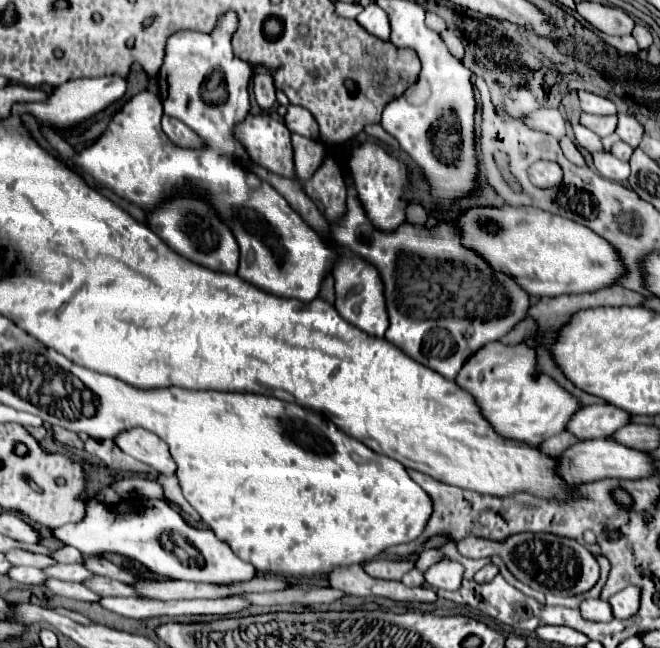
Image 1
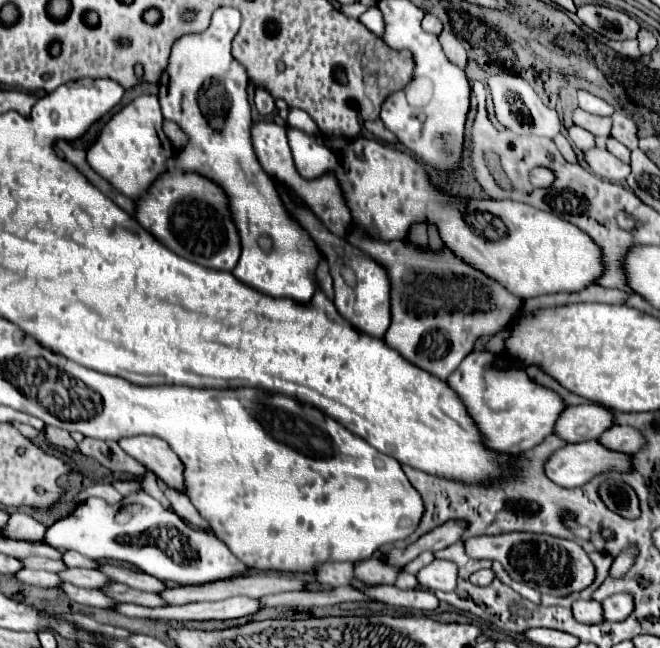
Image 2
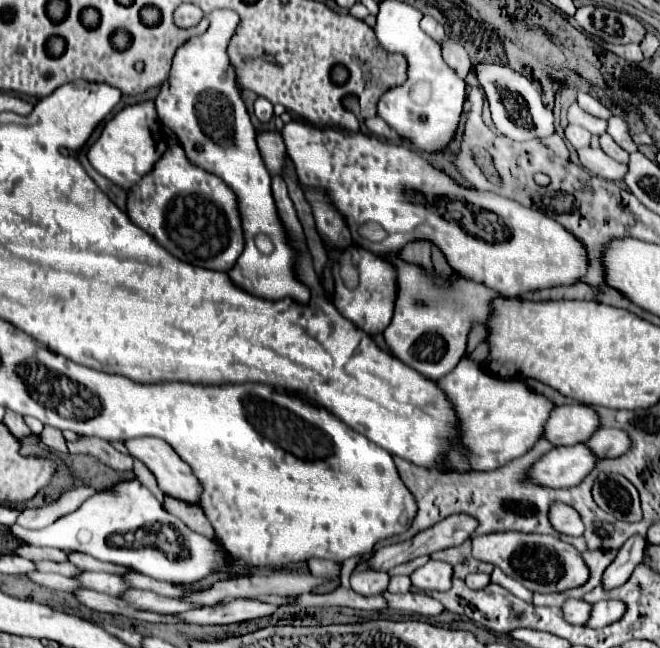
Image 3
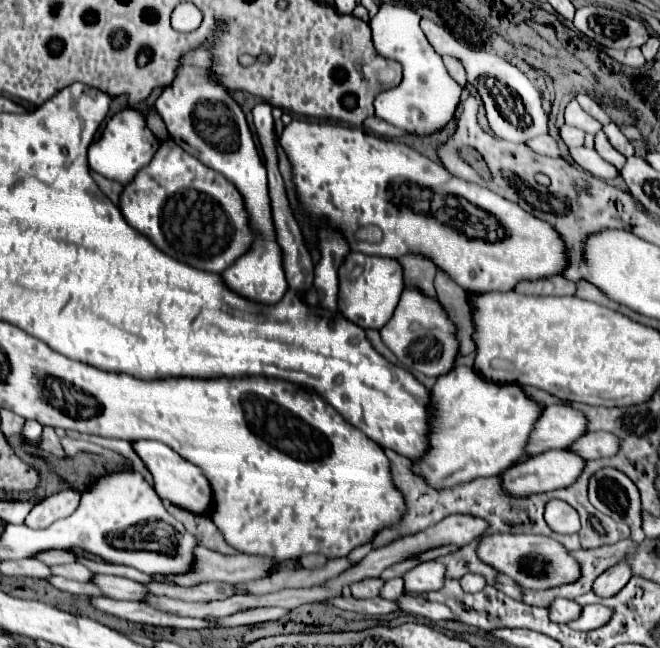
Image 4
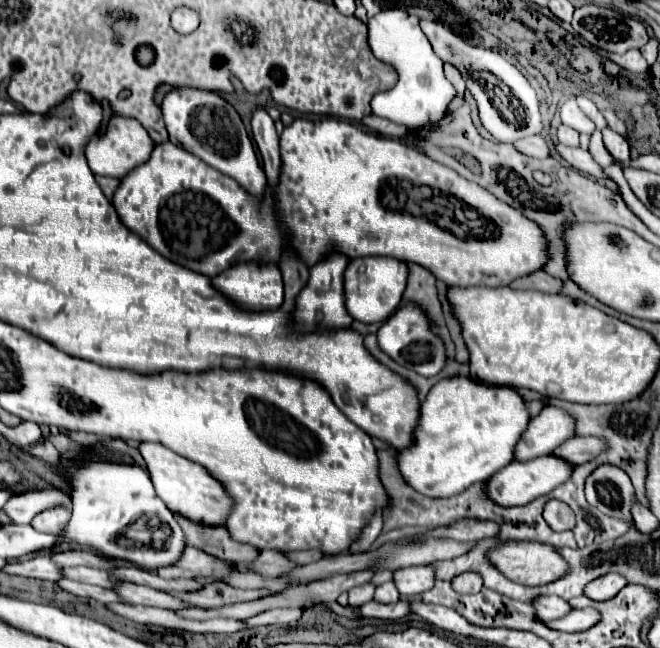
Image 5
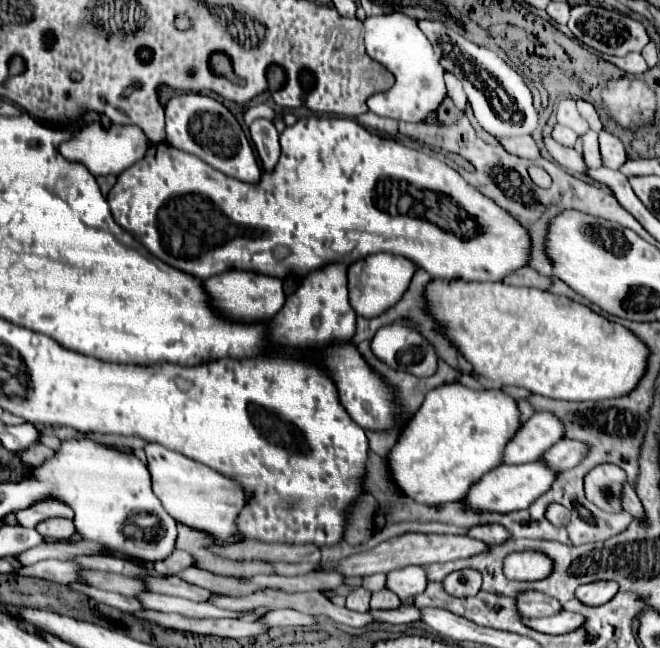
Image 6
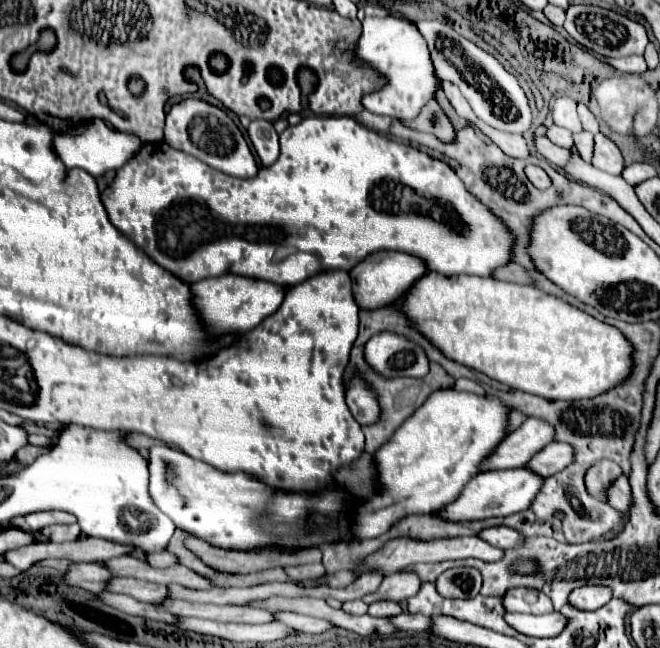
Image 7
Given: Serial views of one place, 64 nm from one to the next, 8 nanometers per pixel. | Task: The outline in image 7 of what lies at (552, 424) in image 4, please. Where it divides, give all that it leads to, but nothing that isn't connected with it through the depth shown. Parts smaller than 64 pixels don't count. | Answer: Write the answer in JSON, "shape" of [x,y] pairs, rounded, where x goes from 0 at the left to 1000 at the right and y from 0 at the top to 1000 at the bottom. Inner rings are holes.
{"shape":[[[800,645],[788,660],[773,667],[752,698],[733,713],[733,725],[788,722],[806,710],[827,685],[839,679],[839,660],[818,645]]]}

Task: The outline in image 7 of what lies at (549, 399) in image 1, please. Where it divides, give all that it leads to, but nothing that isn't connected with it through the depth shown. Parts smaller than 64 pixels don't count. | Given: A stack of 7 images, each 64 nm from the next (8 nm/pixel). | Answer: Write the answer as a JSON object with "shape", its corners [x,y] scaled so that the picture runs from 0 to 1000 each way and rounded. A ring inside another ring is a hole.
{"shape":[[[688,599],[655,605],[621,648],[597,667],[594,679],[570,698],[576,759],[555,769],[542,790],[533,793],[533,830],[570,830],[612,796],[664,790],[685,778],[703,756],[703,747],[730,728],[730,713],[764,679],[773,636],[745,608],[724,611]]]}

